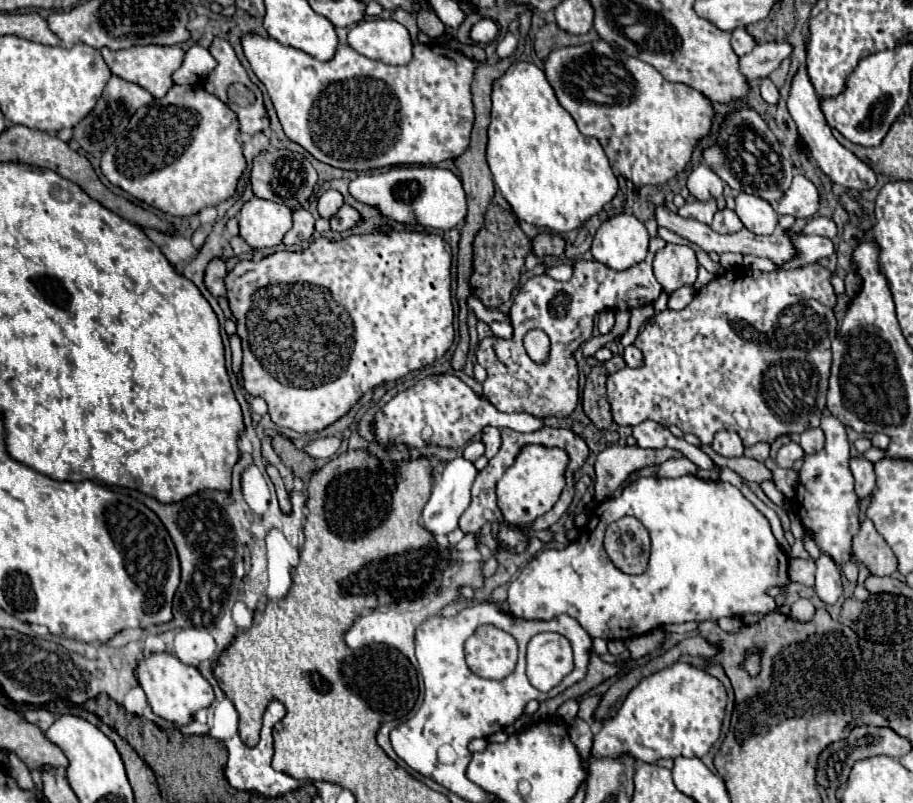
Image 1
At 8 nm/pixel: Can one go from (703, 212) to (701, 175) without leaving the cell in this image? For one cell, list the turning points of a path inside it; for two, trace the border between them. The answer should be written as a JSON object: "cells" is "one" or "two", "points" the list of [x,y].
{"cells":"two","points":[[692,199],[700,202],[710,201],[712,199],[713,201],[716,201],[718,210]]}

